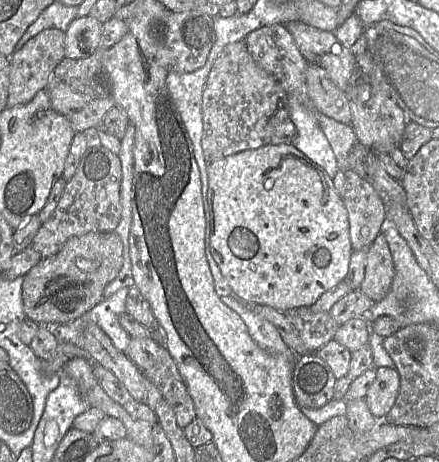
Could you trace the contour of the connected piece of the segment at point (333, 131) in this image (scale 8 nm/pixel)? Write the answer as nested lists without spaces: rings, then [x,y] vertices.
[[[317,113],[317,120],[335,154],[339,169],[351,170],[348,154],[357,140],[352,125],[340,123],[320,113]]]

